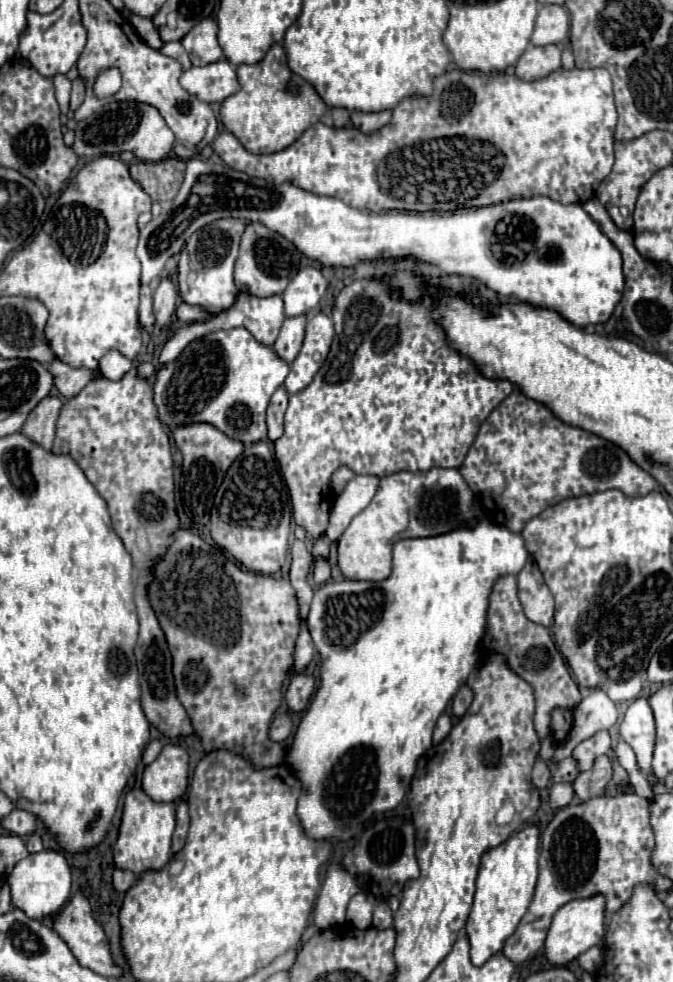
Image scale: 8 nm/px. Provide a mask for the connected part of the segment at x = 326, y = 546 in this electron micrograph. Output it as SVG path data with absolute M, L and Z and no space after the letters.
M329 537L317 539L315 545L313 545L313 549L311 549L313 559L321 559L321 557L327 559L327 557L329 557L329 549L331 549L331 545L333 545L333 541L331 541Z

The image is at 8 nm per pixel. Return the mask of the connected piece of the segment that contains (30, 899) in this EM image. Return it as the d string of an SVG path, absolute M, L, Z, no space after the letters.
M43 849L39 853L29 853L23 861L15 865L15 869L7 877L11 885L13 907L25 911L31 919L43 919L59 911L71 895L71 867L61 851Z

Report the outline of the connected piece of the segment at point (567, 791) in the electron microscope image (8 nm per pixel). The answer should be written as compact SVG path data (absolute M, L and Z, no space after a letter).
M553 783L549 797L551 797L551 807L565 807L571 803L575 791L573 783Z

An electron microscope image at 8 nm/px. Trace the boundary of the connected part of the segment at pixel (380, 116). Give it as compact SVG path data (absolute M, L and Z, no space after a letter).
M353 111L351 113L351 123L361 129L363 133L373 133L377 129L381 129L383 125L387 125L391 121L391 111L379 111L379 113L361 113L361 111Z

